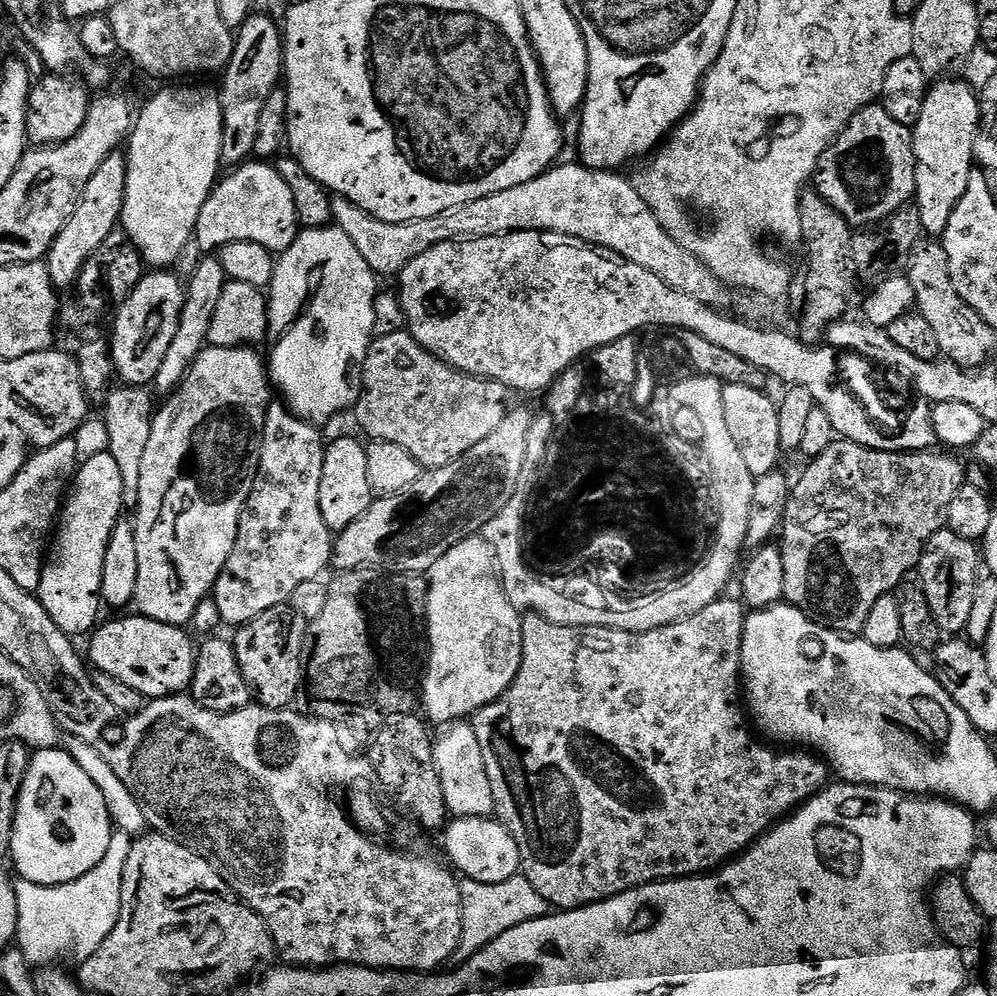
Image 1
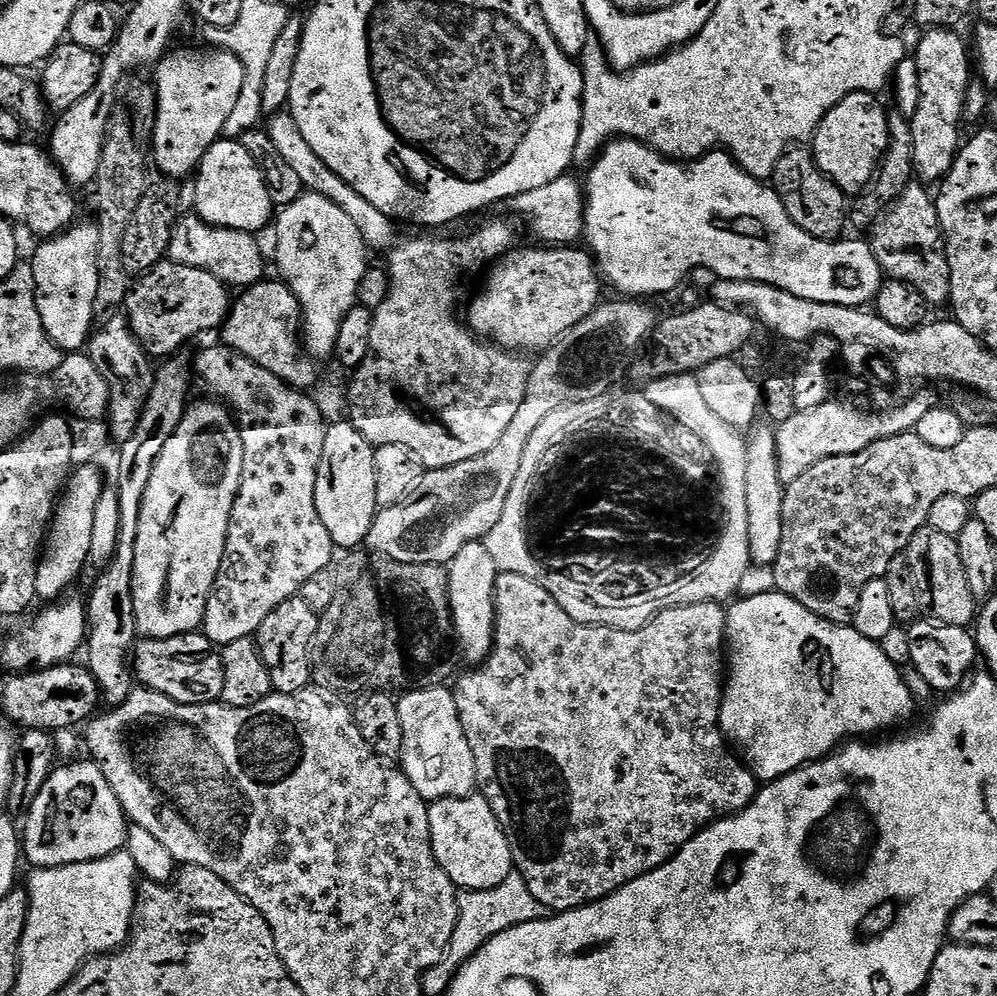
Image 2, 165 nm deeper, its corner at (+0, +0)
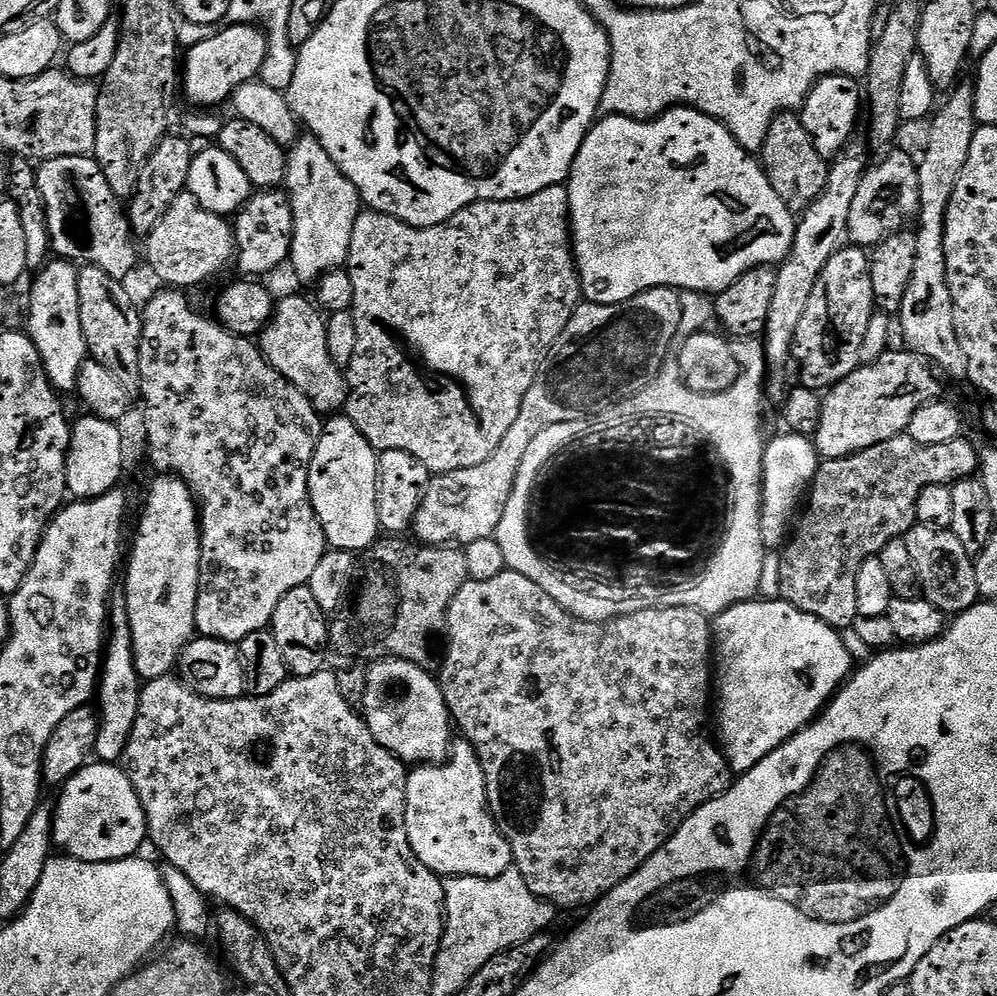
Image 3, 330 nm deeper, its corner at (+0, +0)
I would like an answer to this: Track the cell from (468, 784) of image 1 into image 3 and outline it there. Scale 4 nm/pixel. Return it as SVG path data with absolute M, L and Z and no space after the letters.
M398 658L375 661L368 668L368 684L364 687L362 712L370 733L378 743L392 752L396 759L403 760L405 765L442 764L448 759L454 743L454 721L452 715L448 713L439 679L429 669Z

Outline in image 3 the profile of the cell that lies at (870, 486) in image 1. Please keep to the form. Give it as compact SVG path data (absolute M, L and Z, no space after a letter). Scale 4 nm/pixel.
M907 434L890 438L878 446L870 446L866 450L856 453L855 456L824 460L820 467L817 468L816 476L812 479L812 487L807 493L806 507L803 509L803 512L805 511L804 517L802 517L802 512L802 515L799 517L799 520L801 519L800 525L798 525L798 520L798 523L795 525L794 531L791 533L790 539L787 541L786 547L782 552L781 594L783 600L786 601L787 604L793 604L798 610L802 610L806 614L810 614L814 618L826 622L834 629L851 629L857 617L860 616L860 611L858 610L858 570L862 570L862 566L867 560L879 557L880 552L891 542L891 540L904 538L909 530L918 524L916 518L916 503L918 502L918 494L922 494L922 490L926 490L926 486L934 486L935 484L947 484L951 486L955 484L957 480L967 480L975 477L979 466L980 453L977 445L972 445L967 438L961 438L954 442L942 442L942 446L926 446L922 442L914 442L914 438Z

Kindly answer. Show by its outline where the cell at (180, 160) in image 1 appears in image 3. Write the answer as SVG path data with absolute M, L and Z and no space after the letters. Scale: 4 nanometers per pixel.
M228 24L217 36L200 40L182 60L182 92L196 104L220 104L244 84L255 81L266 58L268 38L255 24Z

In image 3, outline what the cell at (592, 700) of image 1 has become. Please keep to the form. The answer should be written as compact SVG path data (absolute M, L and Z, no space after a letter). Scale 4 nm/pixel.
M506 570L485 580L470 578L462 590L454 594L454 602L450 602L448 607L446 651L438 679L448 713L452 715L459 735L475 747L476 756L482 762L488 787L488 809L492 811L500 833L506 842L510 842L513 865L522 878L526 878L526 886L534 890L538 899L547 900L557 910L587 909L595 905L607 892L633 876L693 812L716 800L734 783L728 759L718 747L713 733L712 736L708 733L710 701L714 696L714 628L709 617L696 608L645 606L616 620L586 622L574 618L574 614L567 612L545 590L522 574Z

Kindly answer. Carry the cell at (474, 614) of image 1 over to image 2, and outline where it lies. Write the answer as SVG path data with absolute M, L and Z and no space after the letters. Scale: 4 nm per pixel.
M483 542L462 546L448 568L448 593L452 607L452 623L458 644L464 647L464 656L479 666L492 652L496 635L496 566L494 558Z

